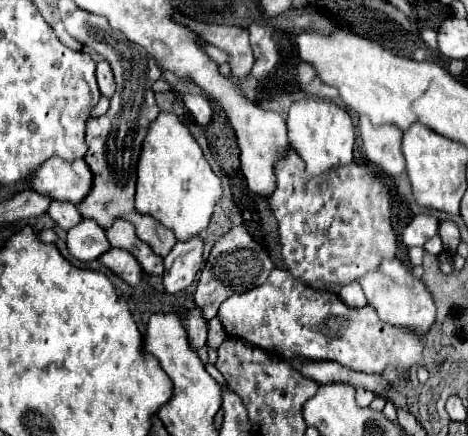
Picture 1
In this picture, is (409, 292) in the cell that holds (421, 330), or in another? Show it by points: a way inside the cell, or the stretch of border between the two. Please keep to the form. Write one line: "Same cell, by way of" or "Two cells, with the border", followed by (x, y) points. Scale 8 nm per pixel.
Same cell, by way of (415, 317)

